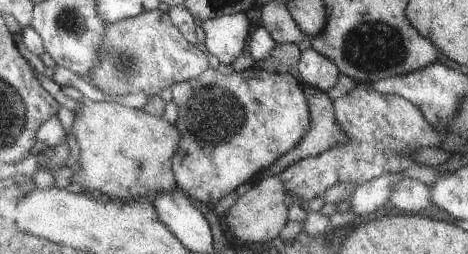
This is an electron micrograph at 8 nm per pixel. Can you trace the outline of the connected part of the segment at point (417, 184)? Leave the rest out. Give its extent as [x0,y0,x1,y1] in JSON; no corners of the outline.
[386,178,432,213]

